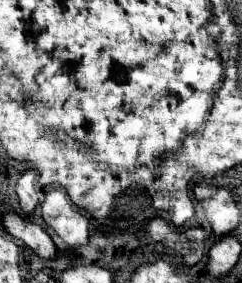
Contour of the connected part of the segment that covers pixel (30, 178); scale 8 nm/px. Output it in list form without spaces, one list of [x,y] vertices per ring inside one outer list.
[[[34,171],[22,173],[22,177],[18,179],[18,185],[16,185],[16,195],[20,201],[22,213],[24,215],[34,213],[34,209],[38,205],[38,189],[36,189],[36,173]]]

